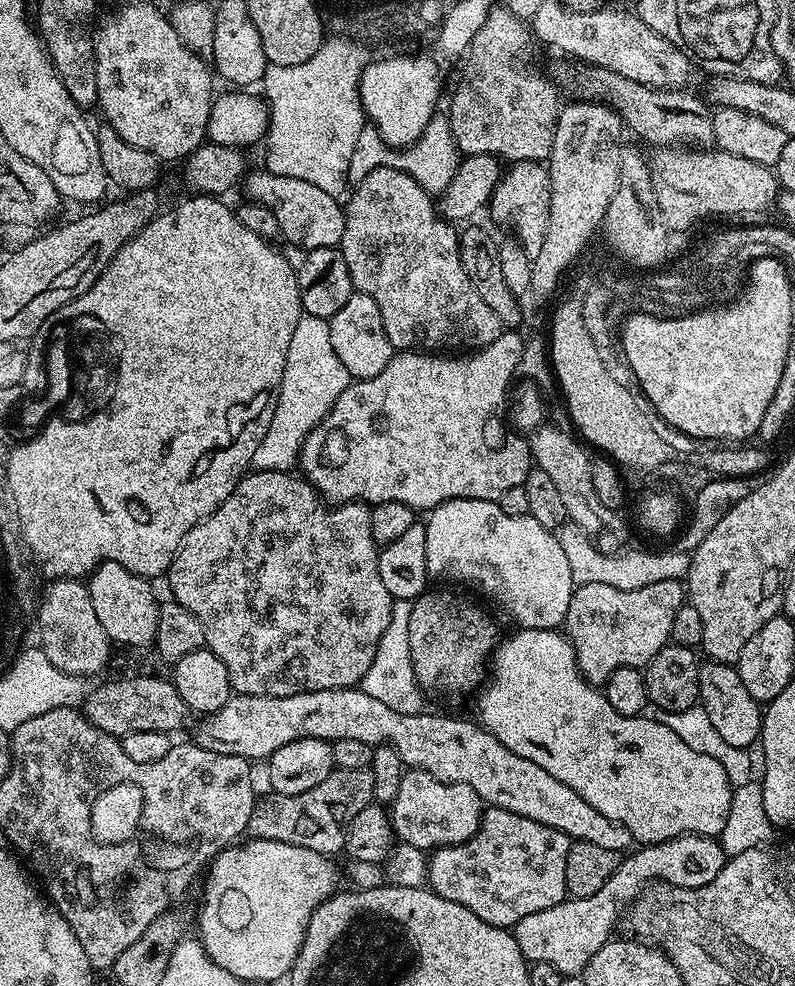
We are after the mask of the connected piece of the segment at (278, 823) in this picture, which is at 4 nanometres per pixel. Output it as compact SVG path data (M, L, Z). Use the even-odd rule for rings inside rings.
M336 768L318 786L302 790L302 794L287 796L272 792L257 799L250 814L248 832L255 839L270 842L286 842L302 846L306 850L320 852L332 858L344 847L344 835L354 819L354 814L373 803L374 778L368 768L350 770Z

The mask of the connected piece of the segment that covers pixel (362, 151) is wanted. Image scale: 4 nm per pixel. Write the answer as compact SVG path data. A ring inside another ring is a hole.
M440 114L435 117L436 126L426 134L426 138L417 140L404 161L396 154L390 154L389 148L384 144L380 135L381 131L371 126L365 126L358 134L357 145L350 154L350 161L347 167L348 181L351 185L358 185L367 174L372 173L377 168L402 167L405 172L410 173L411 177L418 182L431 196L439 196L444 192L446 186L450 184L450 179L454 176L454 170L460 161L460 153L456 148L454 140L449 130L447 115Z

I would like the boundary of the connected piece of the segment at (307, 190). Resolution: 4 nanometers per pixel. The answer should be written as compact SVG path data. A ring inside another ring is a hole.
M267 170L249 171L242 181L243 188L248 195L245 197L251 203L265 204L276 211L280 236L288 239L299 250L334 248L339 245L344 233L344 211L337 197L326 194L326 190L310 182L302 182L302 178L276 176Z

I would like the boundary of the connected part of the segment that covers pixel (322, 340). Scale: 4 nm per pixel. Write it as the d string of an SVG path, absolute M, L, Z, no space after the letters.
M307 314L301 315L298 326L294 326L294 338L290 338L290 350L286 350L286 366L282 370L274 418L270 418L270 430L266 430L266 438L262 438L262 442L258 442L258 450L254 450L252 468L257 472L292 472L297 467L304 440L328 416L328 411L349 383L346 366L338 362L338 354L334 354L334 346L330 346L328 321Z

